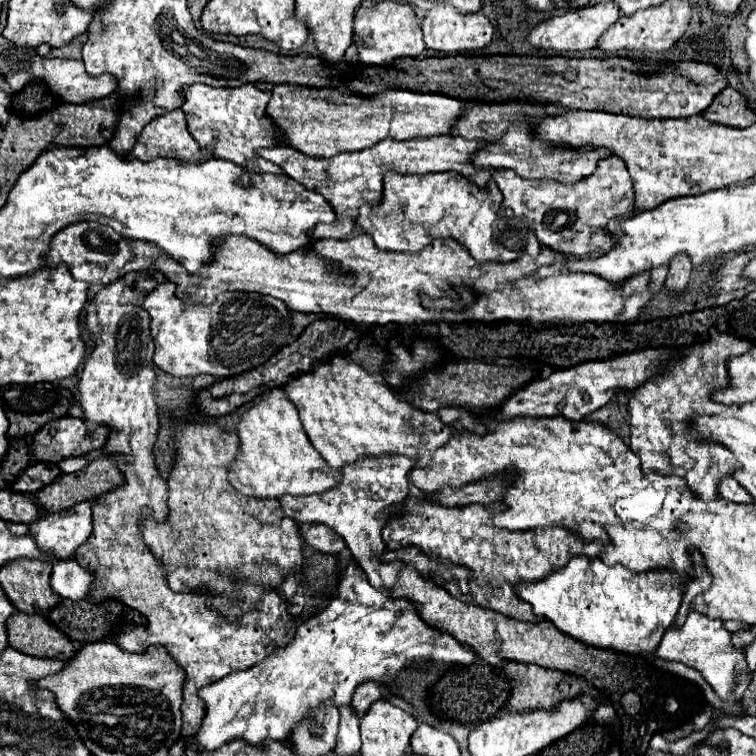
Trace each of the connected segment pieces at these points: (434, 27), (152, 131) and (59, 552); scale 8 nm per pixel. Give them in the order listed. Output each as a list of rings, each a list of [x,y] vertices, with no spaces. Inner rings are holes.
[[[437,6],[431,8],[423,18],[423,40],[425,46],[443,54],[457,54],[463,50],[481,50],[491,42],[493,24],[483,12],[461,14],[453,6]]]
[[[181,108],[153,118],[135,138],[129,156],[139,160],[173,158],[179,162],[201,162],[211,158],[209,152],[201,152],[193,136],[189,136],[187,118]]]
[[[91,502],[77,504],[65,512],[53,516],[41,516],[29,524],[29,536],[37,542],[37,548],[57,560],[73,558],[73,550],[79,548],[91,534]]]

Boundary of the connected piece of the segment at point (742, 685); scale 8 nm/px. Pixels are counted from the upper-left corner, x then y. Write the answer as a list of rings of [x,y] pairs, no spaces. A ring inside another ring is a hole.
[[[689,612],[683,626],[679,626],[675,622],[665,632],[665,636],[663,636],[661,644],[657,646],[657,650],[653,652],[653,656],[661,658],[661,660],[683,662],[683,664],[699,670],[703,674],[703,678],[719,694],[719,698],[723,698],[727,702],[739,702],[751,682],[751,674],[747,672],[743,650],[733,648],[731,632],[725,630],[723,620],[713,620],[713,618],[701,616],[699,612]]]

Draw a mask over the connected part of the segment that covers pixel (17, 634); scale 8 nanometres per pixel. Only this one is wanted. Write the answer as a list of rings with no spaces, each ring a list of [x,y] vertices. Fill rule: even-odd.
[[[15,612],[7,618],[7,636],[9,636],[9,646],[29,654],[29,656],[37,656],[37,658],[55,658],[55,660],[69,660],[73,656],[73,652],[77,650],[77,646],[69,640],[65,640],[65,636],[61,636],[61,632],[57,632],[57,628],[53,628],[41,614],[25,614],[25,612]]]

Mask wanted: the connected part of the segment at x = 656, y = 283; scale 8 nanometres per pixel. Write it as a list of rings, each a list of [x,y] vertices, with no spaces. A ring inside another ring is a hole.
[[[657,266],[657,268],[653,268],[653,272],[651,272],[651,292],[653,294],[657,294],[661,288],[663,288],[663,282],[665,282],[665,278],[667,278],[667,266]]]

